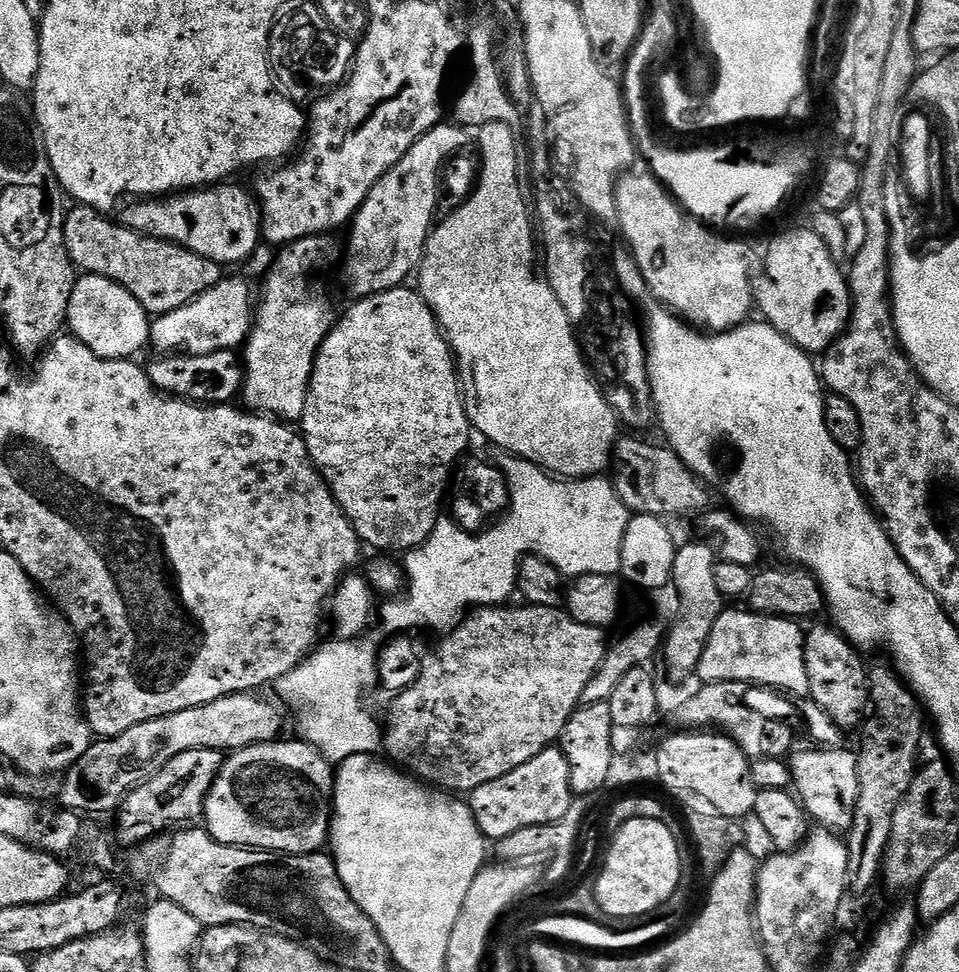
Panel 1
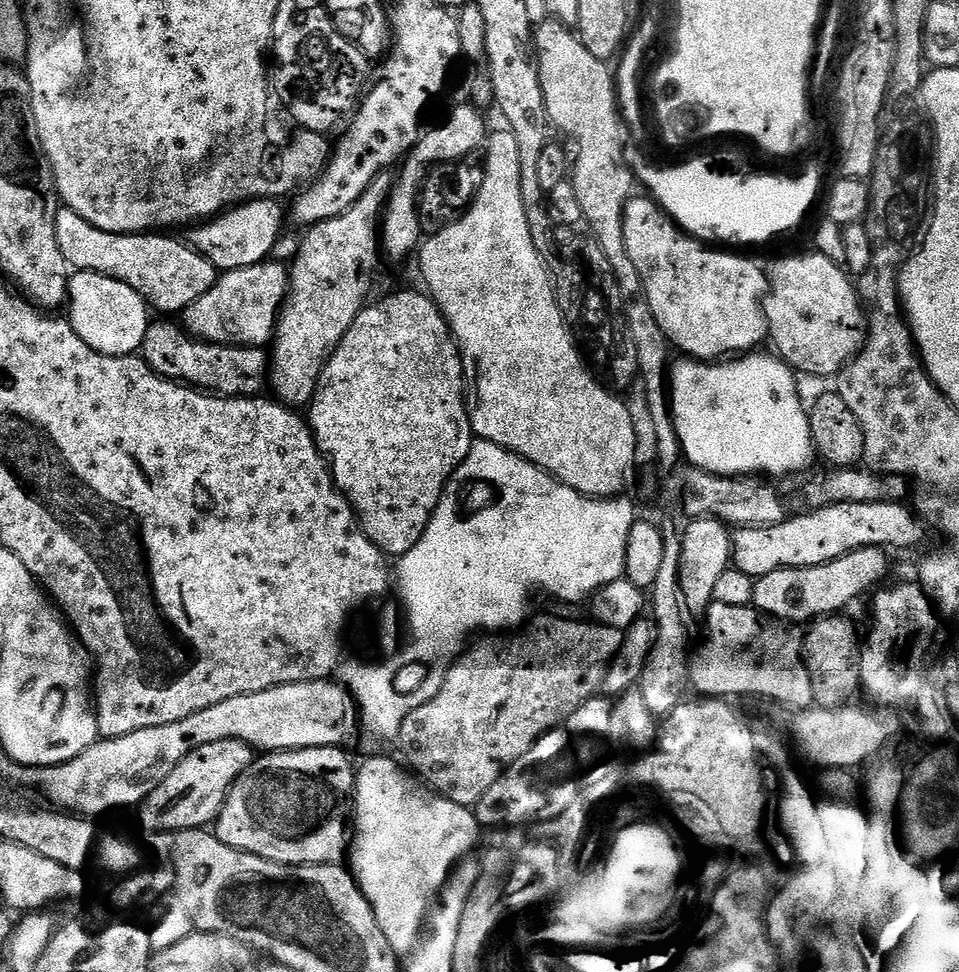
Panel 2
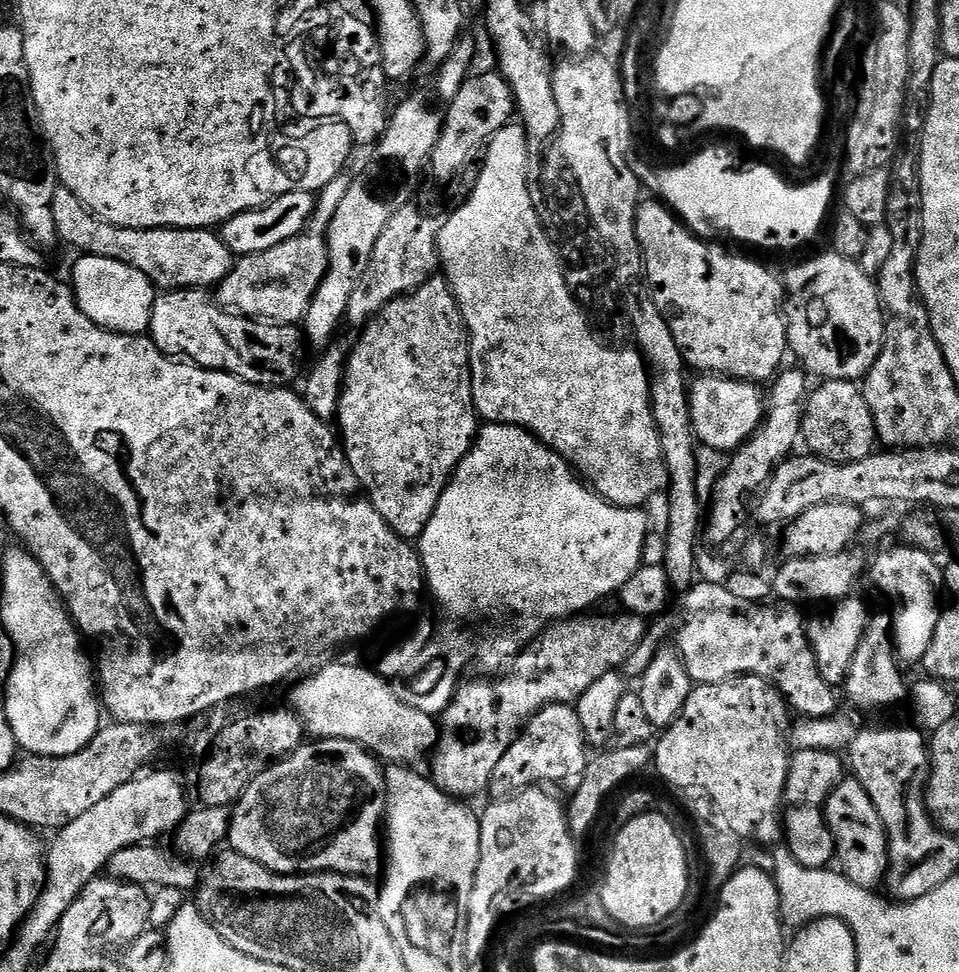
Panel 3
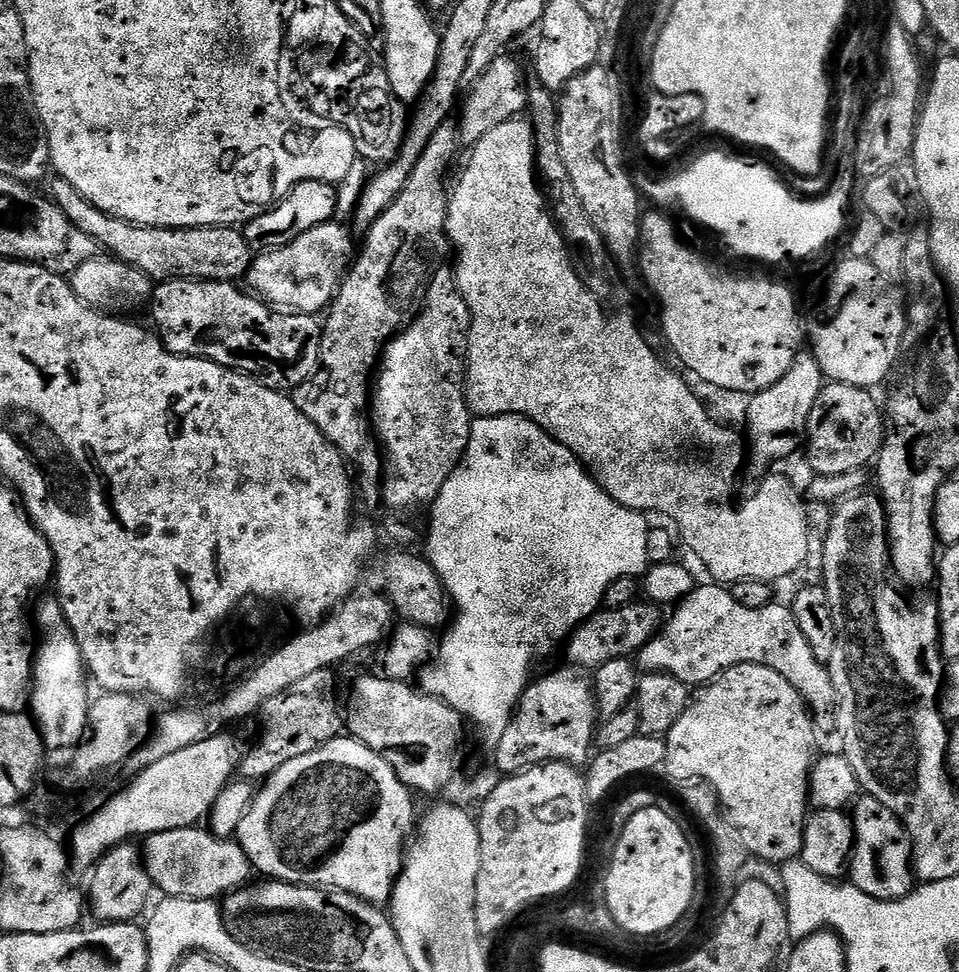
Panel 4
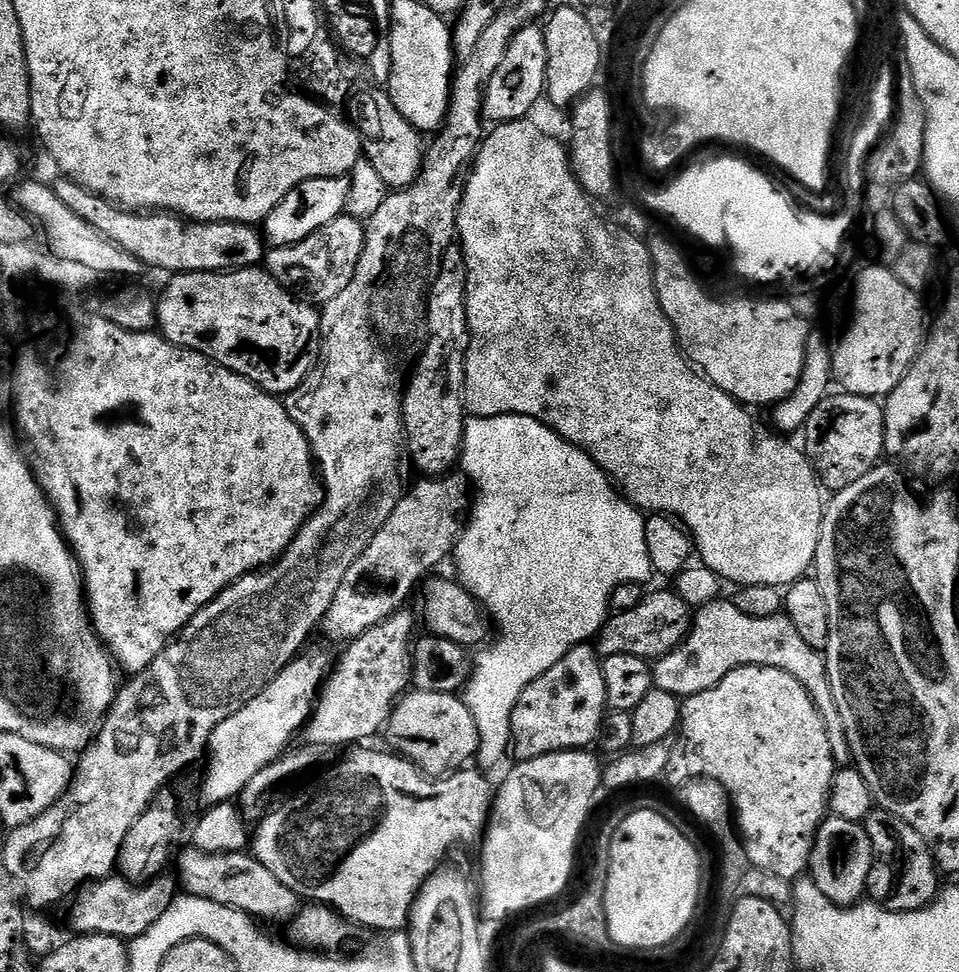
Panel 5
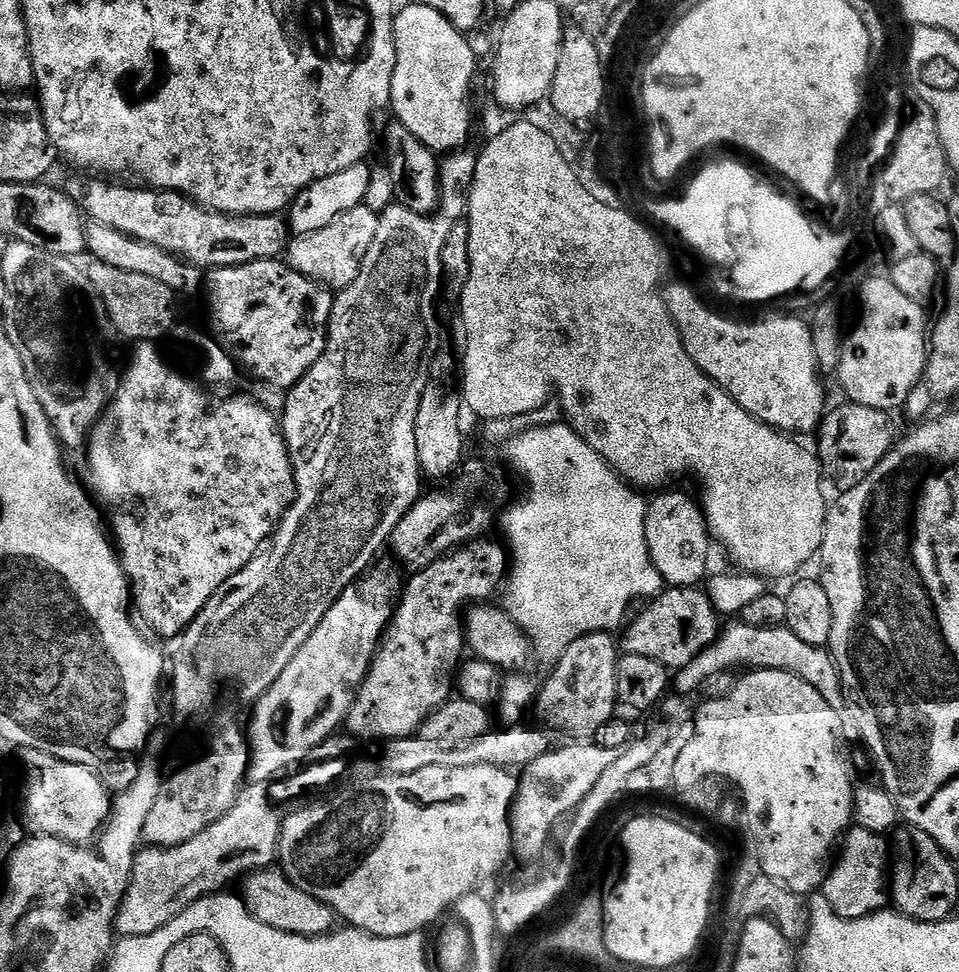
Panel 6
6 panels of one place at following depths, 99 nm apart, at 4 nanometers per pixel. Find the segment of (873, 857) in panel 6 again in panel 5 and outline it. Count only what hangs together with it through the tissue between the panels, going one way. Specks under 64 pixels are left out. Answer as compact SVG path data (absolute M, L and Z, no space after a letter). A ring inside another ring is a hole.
M829 815L821 822L810 854L808 872L830 902L840 908L851 908L865 899L868 890L870 849L863 823L844 816Z

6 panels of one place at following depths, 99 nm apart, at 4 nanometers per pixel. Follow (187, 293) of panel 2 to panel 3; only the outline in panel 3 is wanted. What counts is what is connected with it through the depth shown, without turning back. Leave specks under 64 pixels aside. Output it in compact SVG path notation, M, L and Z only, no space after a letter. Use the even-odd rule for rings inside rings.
M96 222L93 225L93 228L88 232L88 240L82 234L76 238L82 246L88 242L87 255L100 256L105 254L118 262L126 262L130 266L142 270L142 274L146 274L146 278L150 278L160 290L215 289L230 274L234 263L232 251L228 249L215 231L207 228L119 228L103 222Z

